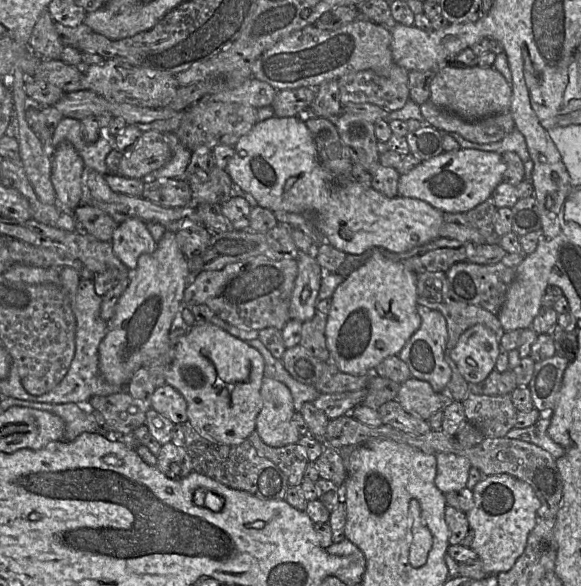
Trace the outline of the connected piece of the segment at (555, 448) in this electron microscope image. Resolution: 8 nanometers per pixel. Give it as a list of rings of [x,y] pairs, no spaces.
[[[551,413],[540,414],[541,417],[535,424],[525,428],[513,428],[508,432],[507,437],[533,443],[558,459],[565,454],[565,450],[548,435]]]

